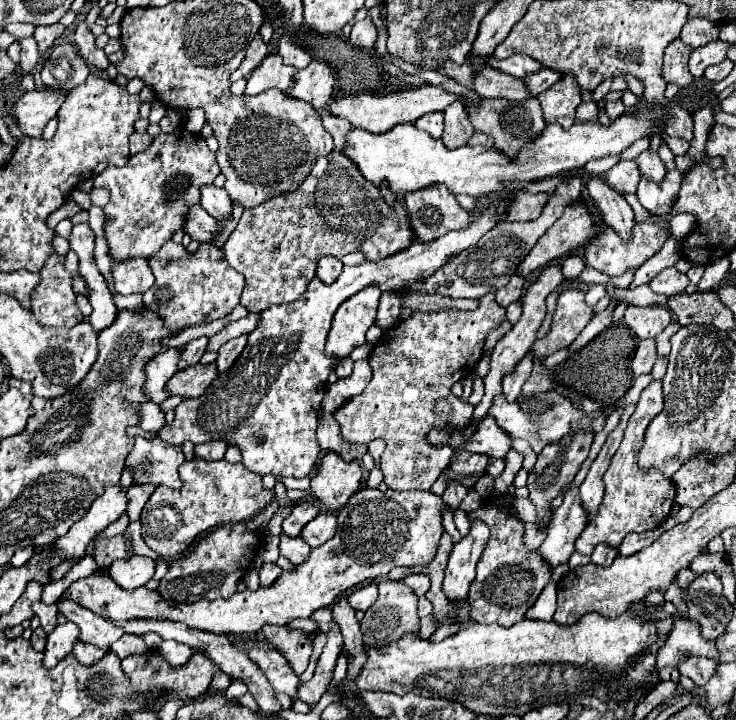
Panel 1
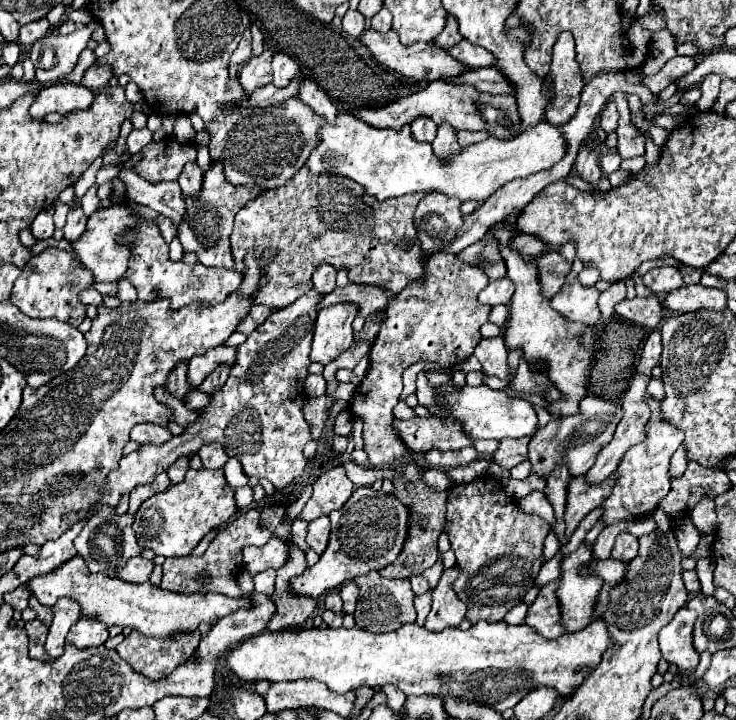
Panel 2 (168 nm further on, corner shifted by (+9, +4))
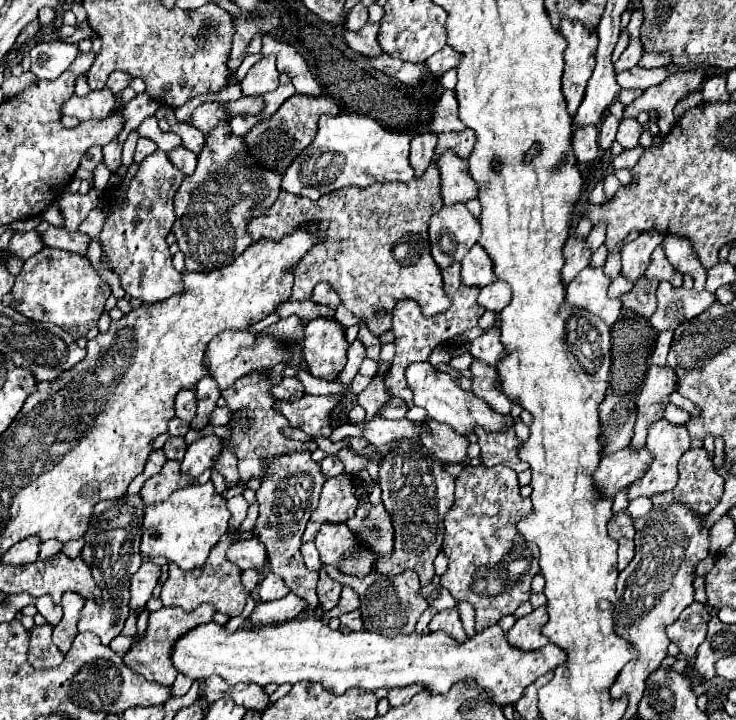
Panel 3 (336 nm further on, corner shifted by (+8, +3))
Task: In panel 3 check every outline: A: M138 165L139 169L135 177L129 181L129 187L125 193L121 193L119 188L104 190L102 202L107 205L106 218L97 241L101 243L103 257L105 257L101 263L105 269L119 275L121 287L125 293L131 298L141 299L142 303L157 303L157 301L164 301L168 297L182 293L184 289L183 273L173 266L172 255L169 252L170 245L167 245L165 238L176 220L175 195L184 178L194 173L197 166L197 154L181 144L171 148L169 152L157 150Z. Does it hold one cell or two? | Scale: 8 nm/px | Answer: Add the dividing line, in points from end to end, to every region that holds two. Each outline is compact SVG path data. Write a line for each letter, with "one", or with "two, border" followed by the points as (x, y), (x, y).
A: two, border (166, 152), (165, 154), (168, 159), (185, 176)

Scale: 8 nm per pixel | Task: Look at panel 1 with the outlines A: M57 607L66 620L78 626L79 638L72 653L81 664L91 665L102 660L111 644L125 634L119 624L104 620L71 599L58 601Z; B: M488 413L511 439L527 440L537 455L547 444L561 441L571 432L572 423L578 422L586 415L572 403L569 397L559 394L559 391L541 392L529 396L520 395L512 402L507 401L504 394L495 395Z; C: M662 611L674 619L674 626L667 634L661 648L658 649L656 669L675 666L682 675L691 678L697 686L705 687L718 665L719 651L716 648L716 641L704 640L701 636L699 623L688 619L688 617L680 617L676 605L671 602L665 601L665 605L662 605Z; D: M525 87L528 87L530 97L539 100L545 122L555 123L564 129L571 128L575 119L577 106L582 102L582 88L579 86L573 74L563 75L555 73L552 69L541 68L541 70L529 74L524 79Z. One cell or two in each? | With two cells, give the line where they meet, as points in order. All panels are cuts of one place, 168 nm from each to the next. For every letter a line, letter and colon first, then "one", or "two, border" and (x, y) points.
A: two, border (78, 640), (81, 639), (94, 646), (109, 648)
B: one
C: two, border (717, 661), (700, 655), (687, 654), (676, 666)
D: two, border (562, 75), (549, 87), (535, 97)

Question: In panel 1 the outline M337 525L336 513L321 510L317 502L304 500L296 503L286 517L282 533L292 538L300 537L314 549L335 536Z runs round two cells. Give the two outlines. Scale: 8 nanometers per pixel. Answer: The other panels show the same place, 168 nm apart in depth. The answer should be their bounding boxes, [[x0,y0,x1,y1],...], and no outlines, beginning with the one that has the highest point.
[[282,500,321,537],[300,510,337,549]]

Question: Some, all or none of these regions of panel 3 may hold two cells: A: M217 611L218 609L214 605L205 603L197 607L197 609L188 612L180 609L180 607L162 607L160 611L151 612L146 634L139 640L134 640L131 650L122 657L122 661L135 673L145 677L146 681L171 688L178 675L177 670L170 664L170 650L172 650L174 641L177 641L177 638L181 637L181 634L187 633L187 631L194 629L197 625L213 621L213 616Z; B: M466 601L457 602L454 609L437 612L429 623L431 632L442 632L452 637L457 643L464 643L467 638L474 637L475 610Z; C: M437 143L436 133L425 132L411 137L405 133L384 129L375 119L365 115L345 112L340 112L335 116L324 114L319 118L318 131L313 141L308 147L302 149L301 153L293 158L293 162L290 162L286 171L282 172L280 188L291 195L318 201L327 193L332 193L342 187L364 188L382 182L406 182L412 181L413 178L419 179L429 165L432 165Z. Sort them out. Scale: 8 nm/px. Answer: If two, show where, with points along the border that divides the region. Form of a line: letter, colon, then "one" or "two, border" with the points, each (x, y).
A: one
B: two, border (456, 607), (462, 629), (468, 637)
C: two, border (412, 137), (409, 142), (409, 164), (414, 177)

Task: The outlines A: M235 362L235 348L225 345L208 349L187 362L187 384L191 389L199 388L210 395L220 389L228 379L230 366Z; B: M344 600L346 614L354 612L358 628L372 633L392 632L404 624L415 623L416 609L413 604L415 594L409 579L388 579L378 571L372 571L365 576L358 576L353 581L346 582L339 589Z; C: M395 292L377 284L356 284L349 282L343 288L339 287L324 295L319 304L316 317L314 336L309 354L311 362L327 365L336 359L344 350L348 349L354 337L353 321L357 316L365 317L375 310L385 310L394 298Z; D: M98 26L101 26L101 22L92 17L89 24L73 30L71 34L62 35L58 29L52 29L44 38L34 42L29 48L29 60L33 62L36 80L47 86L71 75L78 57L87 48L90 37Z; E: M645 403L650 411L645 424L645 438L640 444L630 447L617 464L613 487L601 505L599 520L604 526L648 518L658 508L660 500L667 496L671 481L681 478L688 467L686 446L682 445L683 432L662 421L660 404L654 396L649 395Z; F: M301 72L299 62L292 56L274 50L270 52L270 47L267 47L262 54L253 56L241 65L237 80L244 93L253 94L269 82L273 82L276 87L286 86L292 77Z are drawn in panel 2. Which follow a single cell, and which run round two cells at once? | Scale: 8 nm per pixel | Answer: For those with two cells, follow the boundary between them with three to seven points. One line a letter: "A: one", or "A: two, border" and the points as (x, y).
A: two, border (230, 365), (224, 362), (220, 363), (199, 384), (199, 387)
B: two, border (353, 580), (359, 588), (354, 611)
C: two, border (319, 309), (335, 302), (353, 301), (358, 306), (359, 314)
D: one
E: two, border (681, 443), (669, 458), (670, 462), (667, 472), (671, 480)
F: two, border (274, 52), (270, 63), (273, 81)

